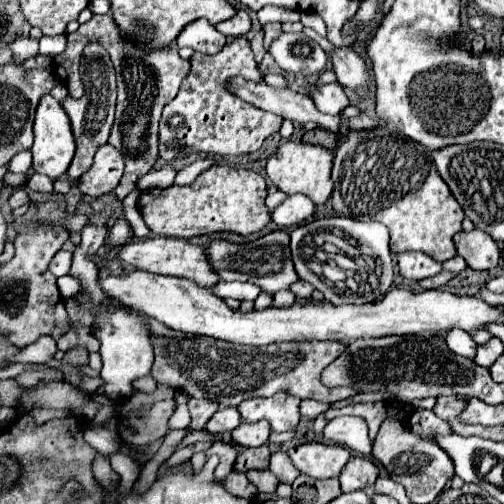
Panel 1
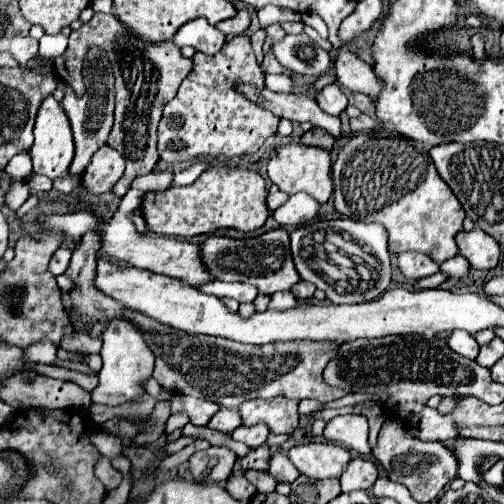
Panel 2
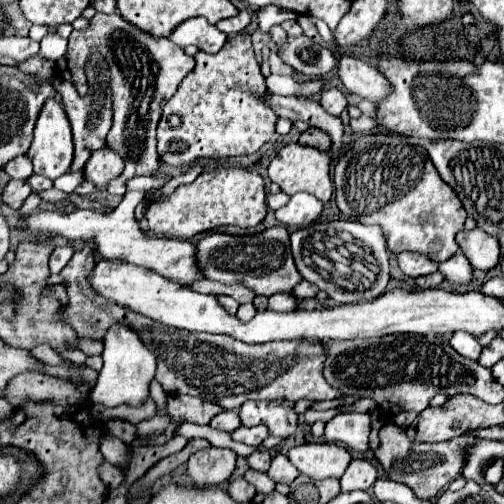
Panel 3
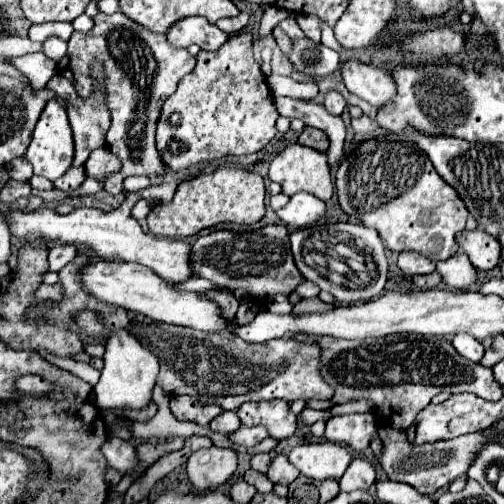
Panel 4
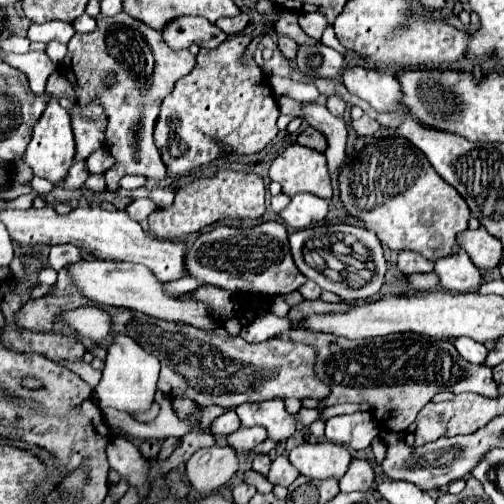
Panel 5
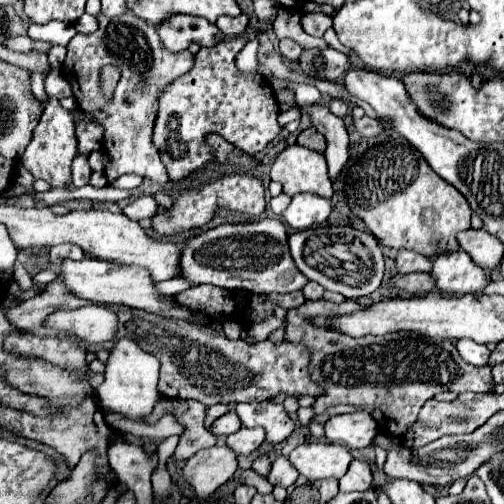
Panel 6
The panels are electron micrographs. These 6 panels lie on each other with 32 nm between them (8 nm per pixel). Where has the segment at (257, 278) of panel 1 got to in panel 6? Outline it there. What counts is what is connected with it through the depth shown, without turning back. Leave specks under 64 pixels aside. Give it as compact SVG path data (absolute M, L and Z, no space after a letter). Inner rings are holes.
M250 220L240 224L222 224L190 236L182 242L180 278L190 284L214 284L226 290L248 292L294 292L302 290L308 278L296 272L288 250L286 226L280 220Z

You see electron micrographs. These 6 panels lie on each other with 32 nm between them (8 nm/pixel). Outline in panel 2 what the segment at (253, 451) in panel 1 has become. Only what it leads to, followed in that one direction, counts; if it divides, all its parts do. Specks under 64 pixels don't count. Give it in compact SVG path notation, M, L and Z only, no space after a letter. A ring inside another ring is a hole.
M266 446L254 448L250 454L244 456L244 466L246 468L256 468L256 470L268 470L270 464L270 452Z

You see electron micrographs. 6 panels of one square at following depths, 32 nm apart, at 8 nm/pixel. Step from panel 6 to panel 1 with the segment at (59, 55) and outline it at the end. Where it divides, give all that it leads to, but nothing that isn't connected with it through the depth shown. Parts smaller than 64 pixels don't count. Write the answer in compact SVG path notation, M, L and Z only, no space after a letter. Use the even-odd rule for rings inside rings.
M60 34L60 36L42 36L40 38L40 54L44 56L58 56L58 52L62 54L66 48L66 34Z

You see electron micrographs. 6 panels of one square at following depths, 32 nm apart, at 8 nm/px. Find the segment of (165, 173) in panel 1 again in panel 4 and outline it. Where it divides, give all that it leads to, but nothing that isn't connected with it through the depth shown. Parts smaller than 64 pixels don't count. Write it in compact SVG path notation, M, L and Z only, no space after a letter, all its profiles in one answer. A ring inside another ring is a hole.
M130 176L124 180L124 188L128 192L136 192L136 190L142 190L148 186L150 186L150 178L144 178L144 176Z

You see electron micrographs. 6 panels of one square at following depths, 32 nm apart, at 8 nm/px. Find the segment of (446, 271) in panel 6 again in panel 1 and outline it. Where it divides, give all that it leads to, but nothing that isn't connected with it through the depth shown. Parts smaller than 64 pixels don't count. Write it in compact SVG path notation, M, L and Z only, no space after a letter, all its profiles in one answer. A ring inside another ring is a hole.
M454 256L454 258L446 260L446 262L442 264L442 268L448 270L448 272L452 272L454 276L460 276L460 274L468 268L468 264L466 264L466 260L464 260L462 256Z

